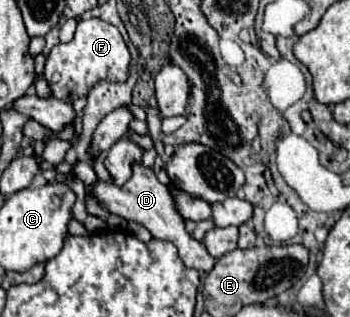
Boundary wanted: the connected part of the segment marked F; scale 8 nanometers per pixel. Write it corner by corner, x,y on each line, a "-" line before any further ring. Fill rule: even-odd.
87,19
79,21
75,35
69,43
57,43
45,61
45,79
49,83
51,95
59,101
73,103
77,97
87,95
93,85
97,85
103,79
111,81
125,81
127,79
127,67
129,67
129,49
111,23
105,23
101,19
-
53,73
61,75
59,83
51,83

